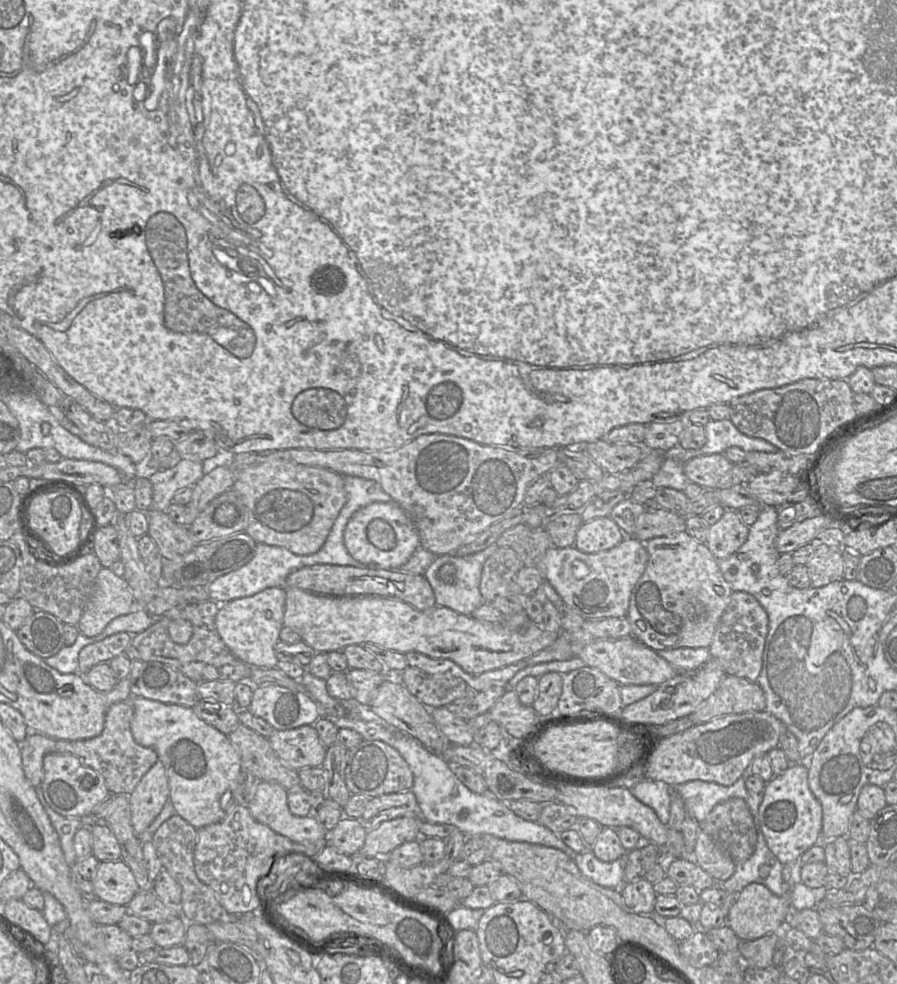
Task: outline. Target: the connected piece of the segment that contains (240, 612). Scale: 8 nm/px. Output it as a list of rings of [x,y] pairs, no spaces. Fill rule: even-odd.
[[[270,587],[252,596],[220,603],[215,617],[217,631],[229,650],[251,667],[275,668],[278,658],[275,645],[280,640],[283,626],[286,590],[284,587]]]

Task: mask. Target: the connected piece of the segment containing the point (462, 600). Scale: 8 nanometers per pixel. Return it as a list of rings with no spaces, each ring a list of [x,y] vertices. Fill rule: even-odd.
[[[494,543],[480,552],[467,556],[458,556],[456,554],[436,556],[436,558],[423,574],[434,591],[436,604],[438,606],[448,607],[460,614],[467,616],[471,615],[474,610],[480,607],[483,603],[483,598],[479,590],[482,568],[486,559],[498,548],[499,547],[497,547],[496,543]],[[446,563],[452,564],[456,568],[456,578],[454,584],[445,584],[437,577],[437,571],[443,565],[447,565]]]

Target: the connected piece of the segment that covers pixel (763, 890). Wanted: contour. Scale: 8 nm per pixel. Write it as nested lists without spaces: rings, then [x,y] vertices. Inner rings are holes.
[[[750,883],[737,895],[736,902],[728,912],[727,925],[741,941],[756,940],[787,928],[785,916],[789,906],[788,895],[779,897],[762,884]]]

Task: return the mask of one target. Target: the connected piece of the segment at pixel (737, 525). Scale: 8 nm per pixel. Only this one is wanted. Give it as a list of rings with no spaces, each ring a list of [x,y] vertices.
[[[726,509],[720,520],[709,527],[706,545],[717,560],[725,559],[740,548],[748,534],[749,527],[743,523],[738,511]]]

